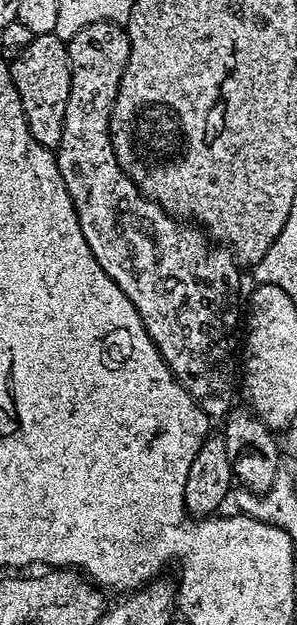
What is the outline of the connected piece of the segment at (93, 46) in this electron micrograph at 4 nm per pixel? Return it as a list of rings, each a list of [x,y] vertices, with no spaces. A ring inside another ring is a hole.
[[[89,23],[76,37],[68,41],[70,49],[70,68],[72,69],[72,89],[68,93],[68,109],[64,109],[64,137],[60,137],[60,145],[56,149],[56,158],[60,177],[64,177],[64,185],[68,189],[68,197],[72,197],[72,205],[76,209],[76,217],[80,221],[80,229],[84,233],[84,241],[88,241],[88,249],[96,257],[96,261],[116,281],[116,285],[126,294],[128,301],[140,313],[140,321],[148,333],[148,337],[156,345],[160,357],[168,365],[168,369],[174,374],[179,385],[186,390],[187,396],[196,401],[197,407],[202,410],[203,416],[210,415],[218,421],[225,420],[233,407],[236,406],[234,391],[240,387],[240,331],[238,335],[238,302],[243,302],[244,291],[242,295],[242,275],[238,272],[240,268],[239,260],[234,258],[234,252],[225,245],[219,245],[213,241],[208,241],[208,237],[203,230],[194,225],[183,225],[175,220],[174,216],[169,215],[160,205],[156,205],[147,195],[142,195],[140,189],[133,181],[123,173],[116,159],[116,153],[112,147],[112,137],[110,136],[110,118],[112,109],[116,101],[116,93],[120,89],[120,77],[124,77],[124,69],[128,65],[128,53],[130,52],[130,39],[126,36],[125,26],[116,23]]]

